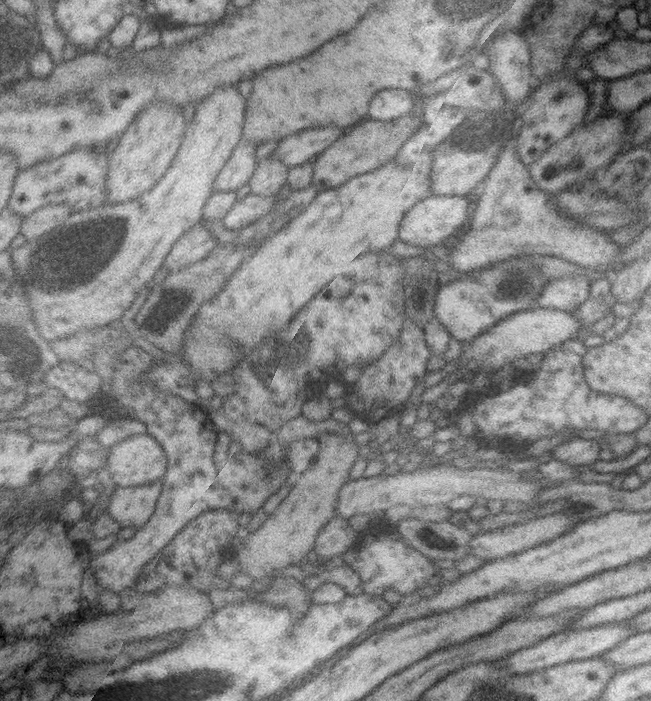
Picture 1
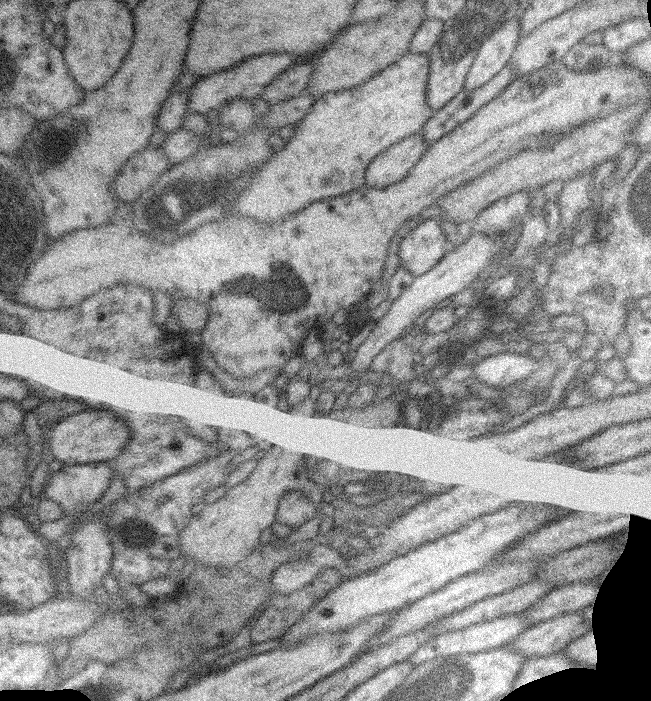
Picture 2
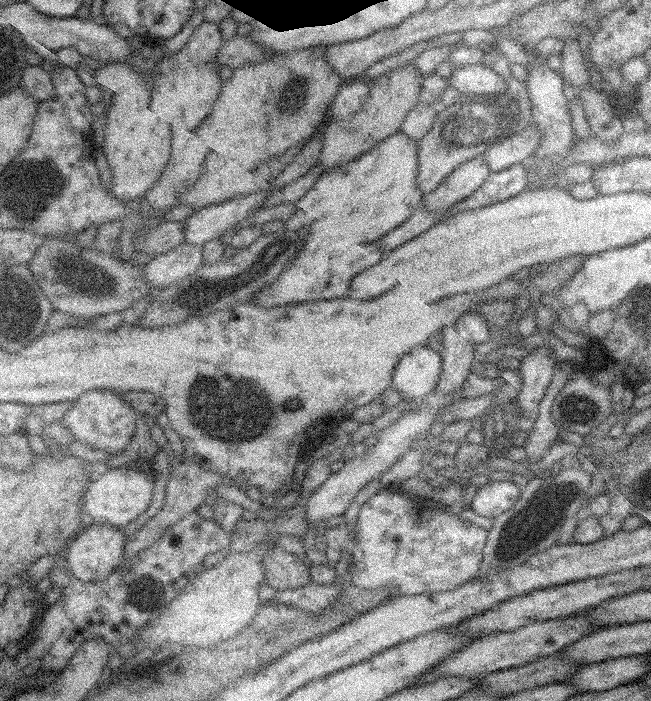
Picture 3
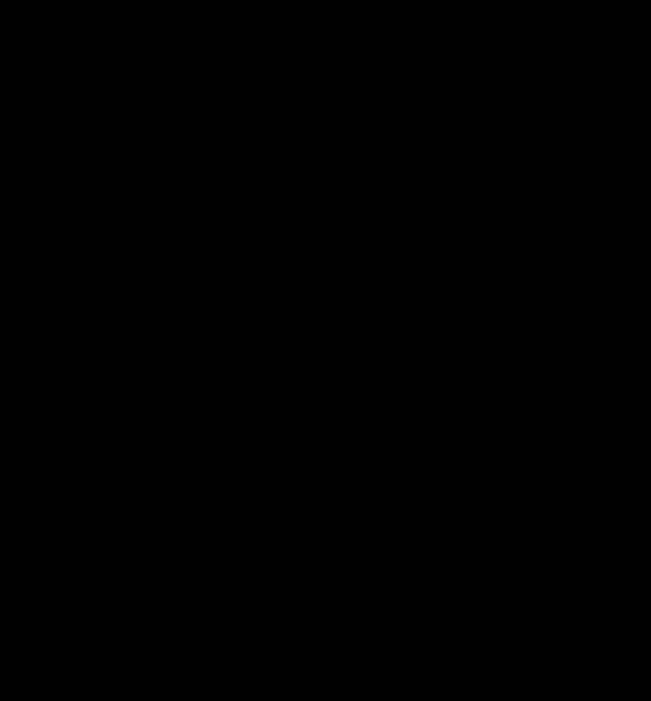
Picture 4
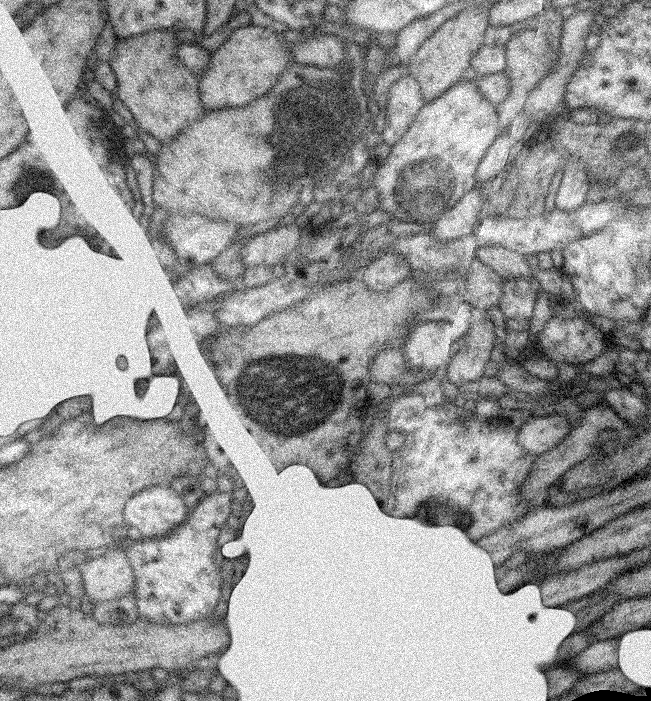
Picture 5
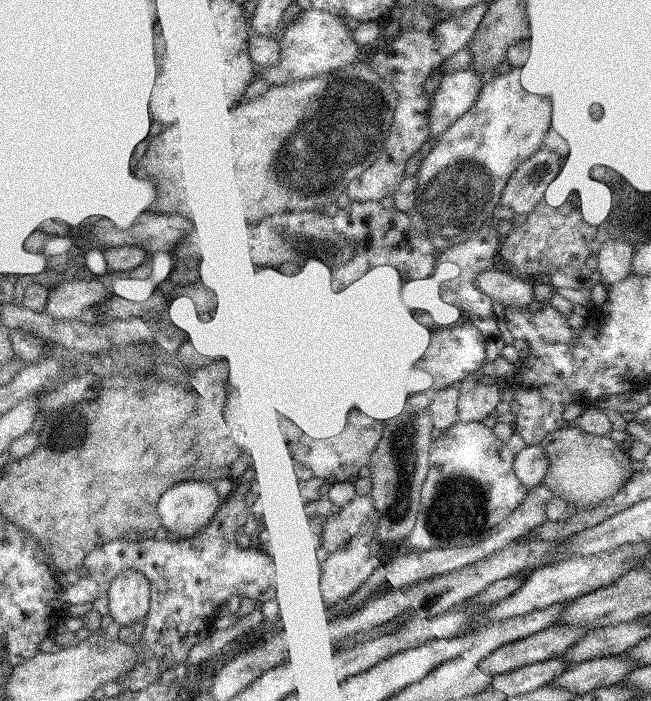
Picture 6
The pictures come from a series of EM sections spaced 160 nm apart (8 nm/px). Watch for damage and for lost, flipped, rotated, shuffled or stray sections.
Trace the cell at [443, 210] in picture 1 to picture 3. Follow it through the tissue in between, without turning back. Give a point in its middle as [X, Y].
[371, 282]

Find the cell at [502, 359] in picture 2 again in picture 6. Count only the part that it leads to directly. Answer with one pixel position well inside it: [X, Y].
[531, 463]

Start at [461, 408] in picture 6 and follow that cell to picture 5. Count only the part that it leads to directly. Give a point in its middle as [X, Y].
[469, 363]

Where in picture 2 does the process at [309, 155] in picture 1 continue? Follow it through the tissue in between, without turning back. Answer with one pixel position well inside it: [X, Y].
[247, 82]

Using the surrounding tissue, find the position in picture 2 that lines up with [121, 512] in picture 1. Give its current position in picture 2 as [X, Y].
[71, 485]

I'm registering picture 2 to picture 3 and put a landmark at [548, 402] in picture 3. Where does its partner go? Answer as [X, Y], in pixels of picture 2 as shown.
[574, 284]

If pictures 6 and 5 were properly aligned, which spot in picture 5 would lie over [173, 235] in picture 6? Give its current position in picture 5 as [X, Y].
[191, 253]

